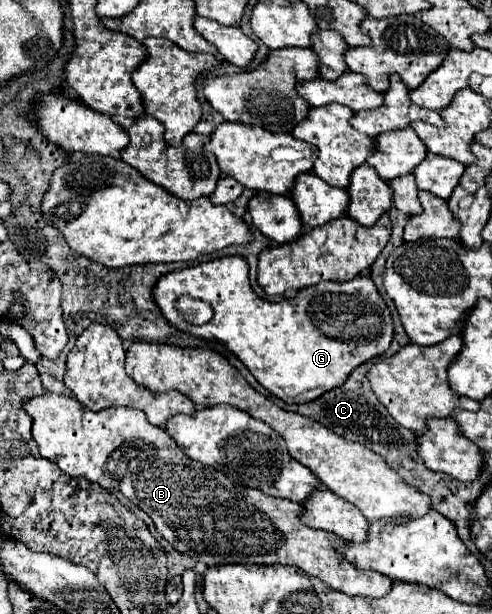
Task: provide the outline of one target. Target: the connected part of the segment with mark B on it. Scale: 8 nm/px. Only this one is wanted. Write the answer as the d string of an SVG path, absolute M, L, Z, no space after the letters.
M45 392L35 398L27 398L23 408L33 418L33 440L39 446L43 458L55 462L65 474L77 478L85 476L91 482L97 482L103 488L121 492L129 498L135 506L145 510L153 522L157 532L173 544L179 552L191 556L195 562L203 562L205 566L215 564L283 564L295 566L303 570L307 576L315 576L325 582L329 588L349 594L349 596L367 596L367 598L381 598L389 594L393 580L389 576L377 572L363 572L355 570L347 558L341 554L341 546L345 544L343 538L329 534L325 530L315 530L301 522L303 506L261 494L259 490L245 490L239 484L233 484L225 478L219 470L211 466L201 466L201 462L193 462L187 458L173 438L147 422L145 414L135 408L105 408L101 412L93 412L81 406L73 396Z

